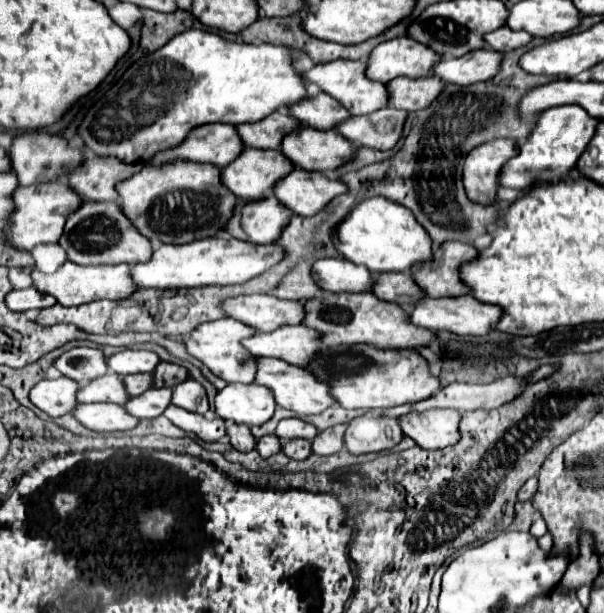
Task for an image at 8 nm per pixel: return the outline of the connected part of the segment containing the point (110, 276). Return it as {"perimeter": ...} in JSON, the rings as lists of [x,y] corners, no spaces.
{"perimeter":[[[65,262],[55,274],[43,274],[37,268],[33,270],[33,284],[51,296],[57,298],[63,306],[81,306],[93,300],[123,300],[137,292],[137,284],[131,278],[131,270],[127,264],[119,266],[79,266],[75,262]]]}

